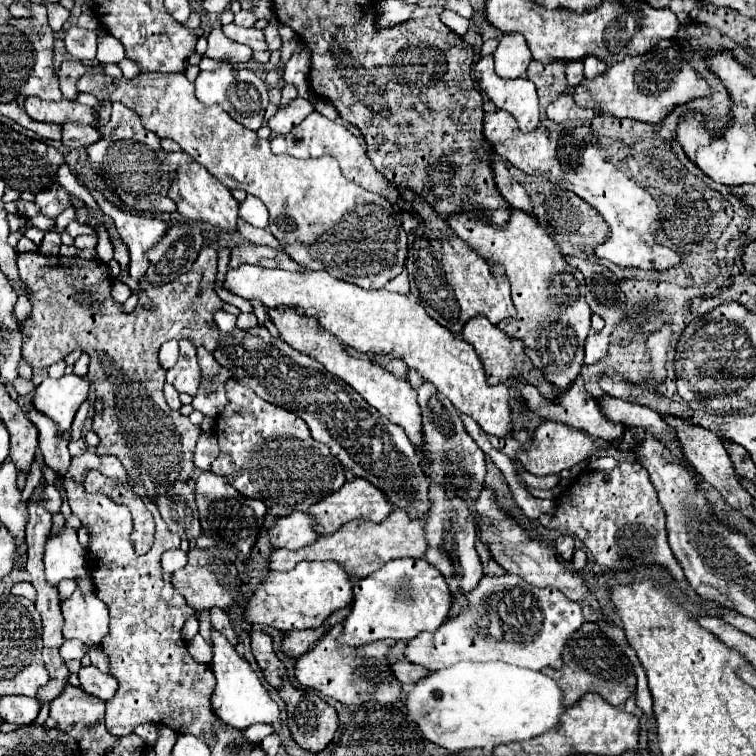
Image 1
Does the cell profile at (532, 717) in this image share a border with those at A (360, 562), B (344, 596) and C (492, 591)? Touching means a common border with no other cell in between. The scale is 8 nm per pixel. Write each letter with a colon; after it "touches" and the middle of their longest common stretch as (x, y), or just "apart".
A: apart
B: apart
C: touches (488, 661)

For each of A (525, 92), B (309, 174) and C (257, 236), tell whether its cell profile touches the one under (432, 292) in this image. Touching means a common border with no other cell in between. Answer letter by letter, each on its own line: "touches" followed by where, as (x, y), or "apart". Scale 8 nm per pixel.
A: apart
B: touches (406, 236)
C: apart

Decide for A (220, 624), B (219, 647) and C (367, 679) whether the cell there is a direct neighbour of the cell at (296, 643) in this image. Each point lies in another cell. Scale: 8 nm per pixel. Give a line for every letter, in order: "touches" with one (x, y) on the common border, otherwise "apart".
A: apart
B: apart
C: touches (312, 647)

